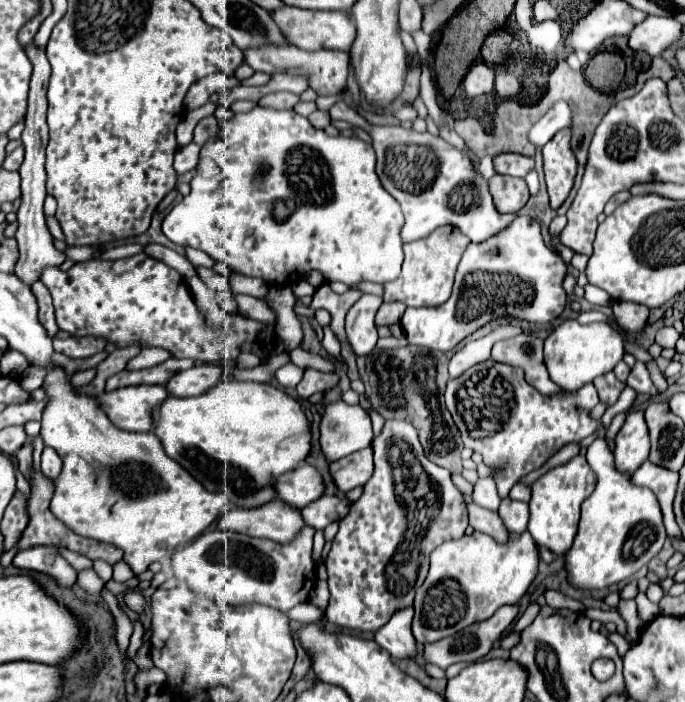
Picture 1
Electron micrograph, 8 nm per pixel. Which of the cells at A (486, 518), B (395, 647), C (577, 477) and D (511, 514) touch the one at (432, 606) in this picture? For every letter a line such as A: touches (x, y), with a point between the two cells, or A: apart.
A: touches (493, 537)
B: touches (411, 625)
C: touches (532, 538)
D: touches (519, 534)

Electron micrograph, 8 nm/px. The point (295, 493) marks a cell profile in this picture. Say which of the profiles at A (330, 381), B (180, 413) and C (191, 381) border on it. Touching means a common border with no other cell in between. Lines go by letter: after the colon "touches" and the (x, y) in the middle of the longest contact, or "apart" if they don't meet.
A: apart
B: touches (284, 474)
C: apart

